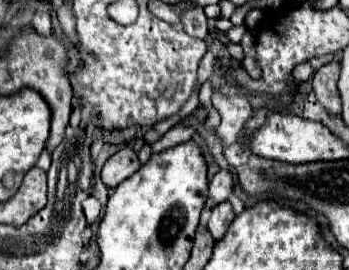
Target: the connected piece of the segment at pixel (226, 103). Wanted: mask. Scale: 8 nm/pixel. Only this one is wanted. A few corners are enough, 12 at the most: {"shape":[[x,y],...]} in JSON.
{"shape":[[215,91],[221,115],[217,137],[223,145],[241,141],[253,107],[243,95]]}

